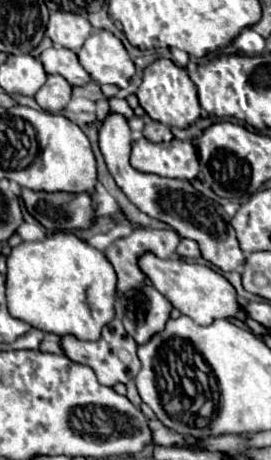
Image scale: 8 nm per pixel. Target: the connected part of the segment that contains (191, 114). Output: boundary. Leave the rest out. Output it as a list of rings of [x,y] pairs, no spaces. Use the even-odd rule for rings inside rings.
[[[157,59],[143,71],[143,83],[137,89],[137,99],[151,119],[169,127],[189,127],[193,121],[201,117],[195,83],[189,79],[183,67],[177,67],[169,59]]]

